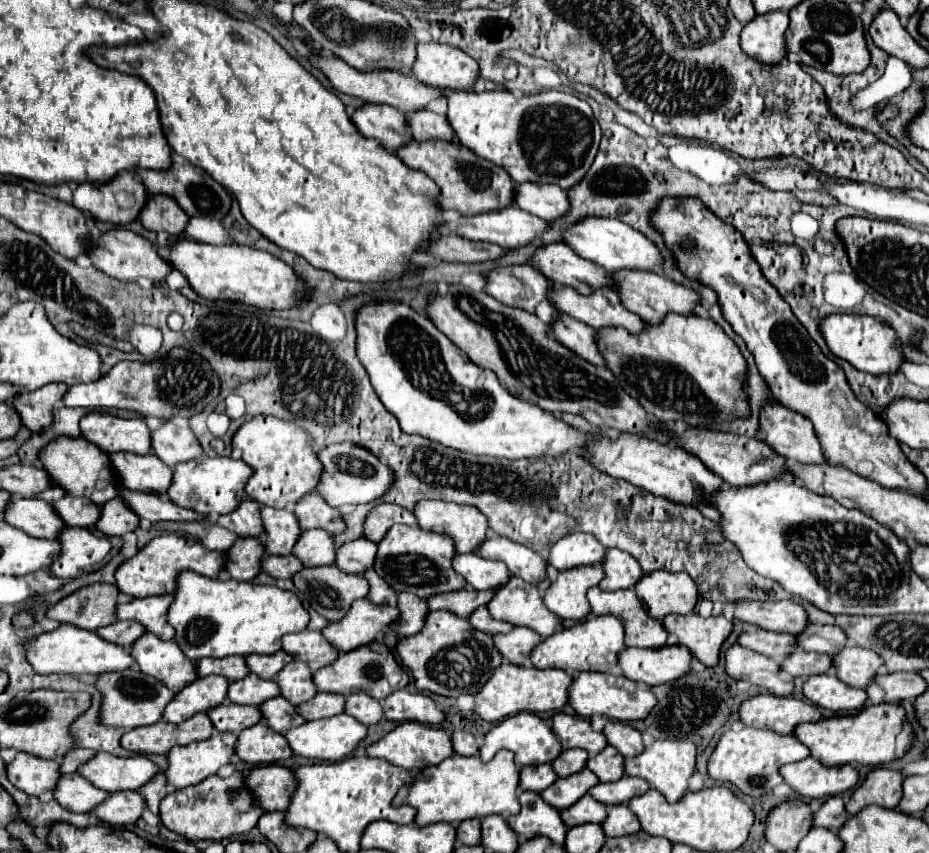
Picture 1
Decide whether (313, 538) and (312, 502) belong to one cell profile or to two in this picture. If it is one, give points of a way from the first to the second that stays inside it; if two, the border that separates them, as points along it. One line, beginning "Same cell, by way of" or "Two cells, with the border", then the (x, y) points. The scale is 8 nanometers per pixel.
Two cells, with the border (301, 530), (318, 528), (323, 529), (324, 531), (330, 533), (330, 535), (334, 536)

